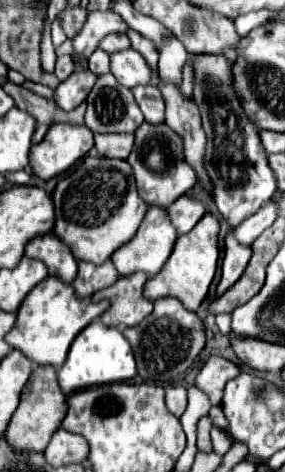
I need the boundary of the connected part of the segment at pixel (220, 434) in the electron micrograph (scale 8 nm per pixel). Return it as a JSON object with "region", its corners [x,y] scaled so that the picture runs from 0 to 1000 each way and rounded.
{"region":[[[744,905],[737,922],[744,922],[744,951],[751,951],[751,960],[793,964],[800,951],[807,951],[807,943],[814,943],[807,930],[793,926],[793,917],[779,909],[765,909],[765,905]]]}

